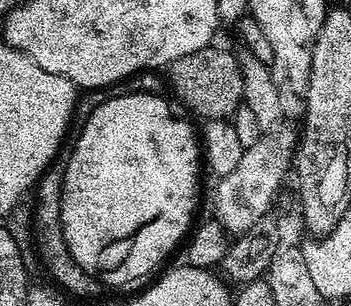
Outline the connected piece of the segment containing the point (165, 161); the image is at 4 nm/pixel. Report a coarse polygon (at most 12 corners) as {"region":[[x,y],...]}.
{"region":[[108,95],[62,165],[73,262],[147,276],[192,231],[201,140]]}

